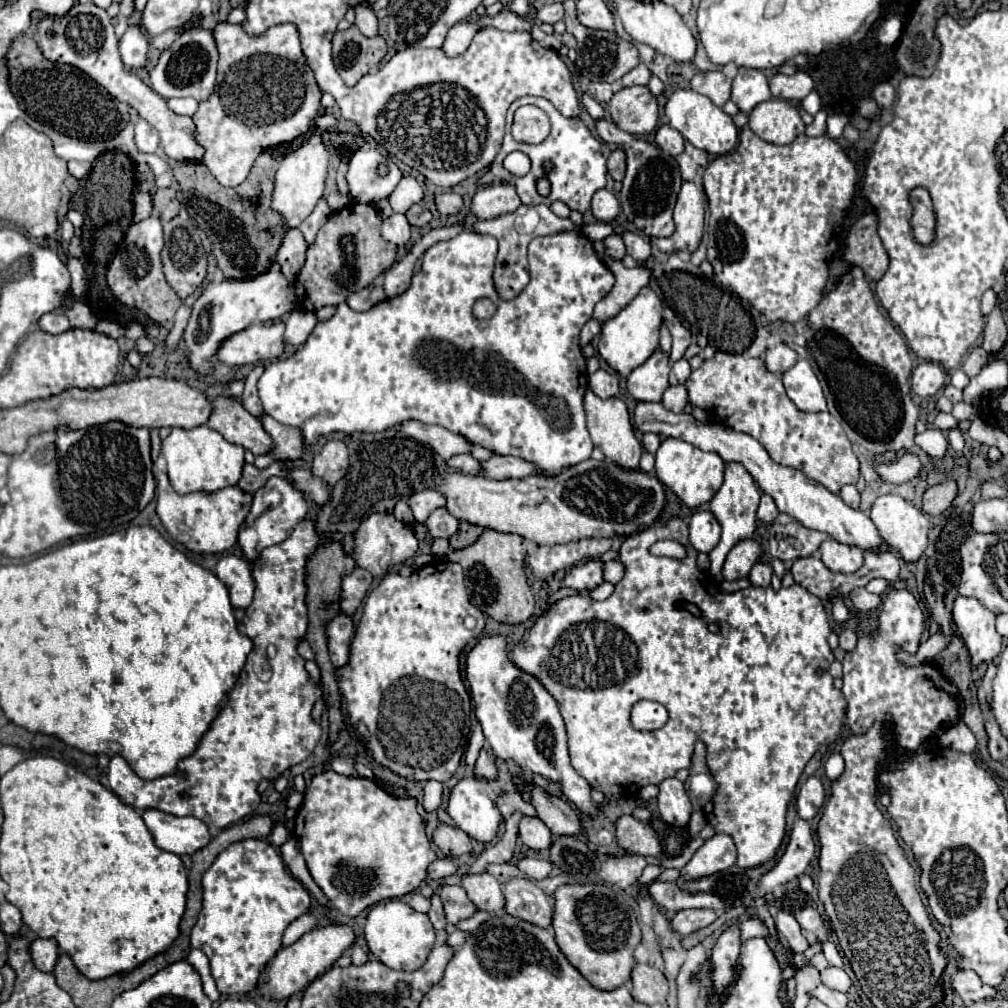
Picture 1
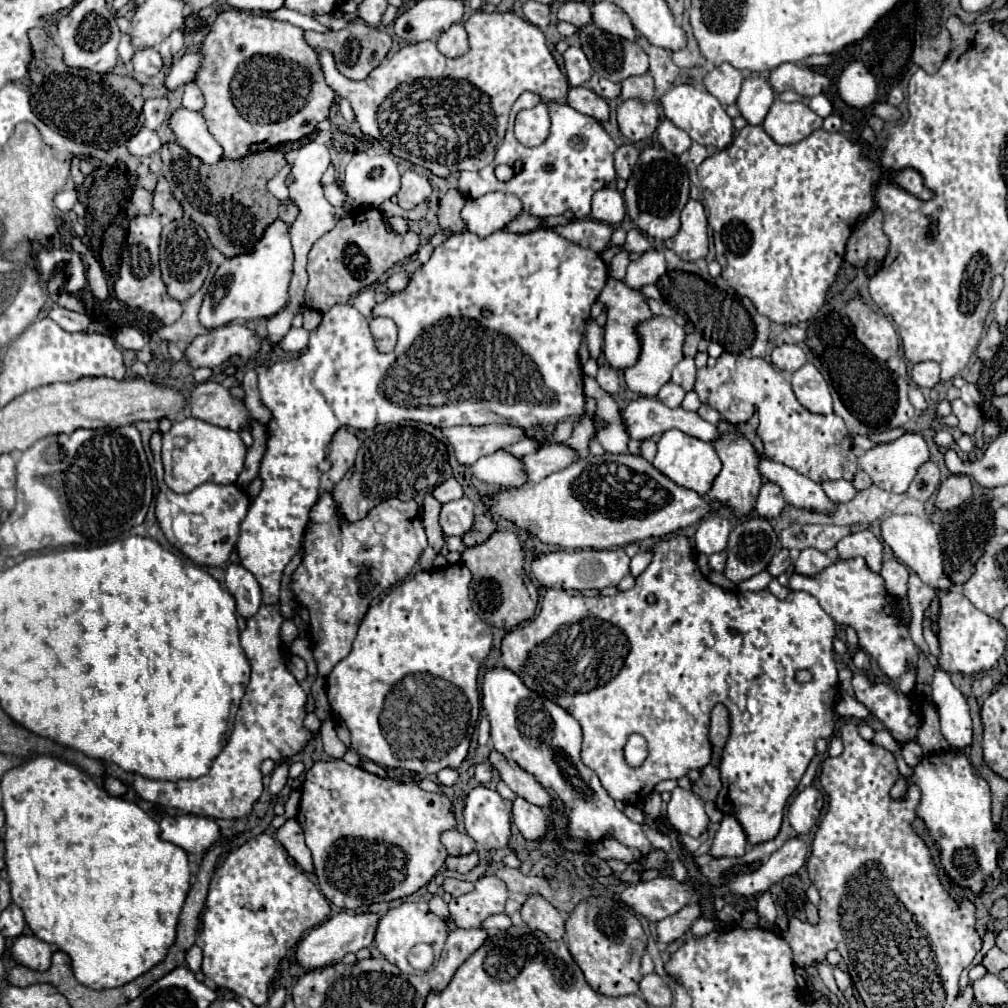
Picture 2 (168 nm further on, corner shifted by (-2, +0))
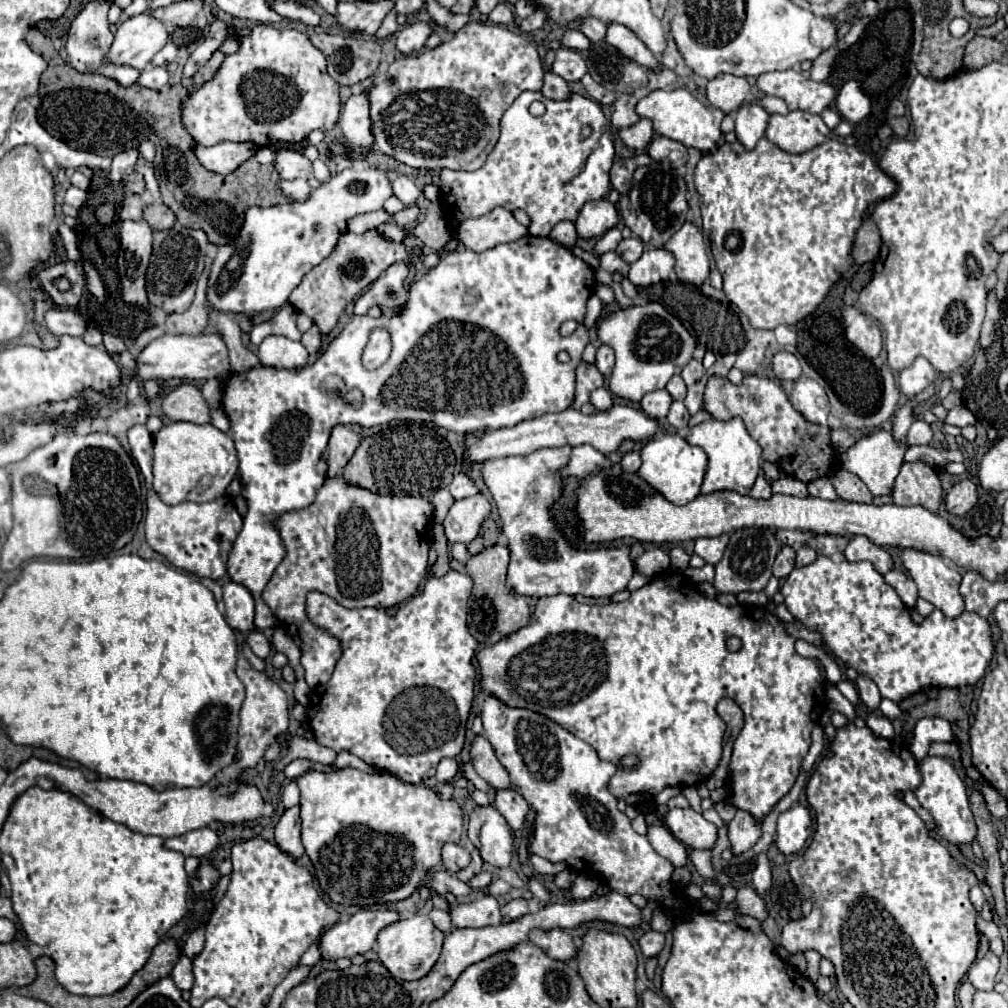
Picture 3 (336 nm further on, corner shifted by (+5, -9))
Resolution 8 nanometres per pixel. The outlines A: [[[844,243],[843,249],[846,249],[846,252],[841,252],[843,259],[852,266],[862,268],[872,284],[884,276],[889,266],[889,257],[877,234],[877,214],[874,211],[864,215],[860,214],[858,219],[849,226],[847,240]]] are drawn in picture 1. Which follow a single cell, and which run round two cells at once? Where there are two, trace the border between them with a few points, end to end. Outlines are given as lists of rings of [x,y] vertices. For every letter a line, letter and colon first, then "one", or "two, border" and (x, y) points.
A: one

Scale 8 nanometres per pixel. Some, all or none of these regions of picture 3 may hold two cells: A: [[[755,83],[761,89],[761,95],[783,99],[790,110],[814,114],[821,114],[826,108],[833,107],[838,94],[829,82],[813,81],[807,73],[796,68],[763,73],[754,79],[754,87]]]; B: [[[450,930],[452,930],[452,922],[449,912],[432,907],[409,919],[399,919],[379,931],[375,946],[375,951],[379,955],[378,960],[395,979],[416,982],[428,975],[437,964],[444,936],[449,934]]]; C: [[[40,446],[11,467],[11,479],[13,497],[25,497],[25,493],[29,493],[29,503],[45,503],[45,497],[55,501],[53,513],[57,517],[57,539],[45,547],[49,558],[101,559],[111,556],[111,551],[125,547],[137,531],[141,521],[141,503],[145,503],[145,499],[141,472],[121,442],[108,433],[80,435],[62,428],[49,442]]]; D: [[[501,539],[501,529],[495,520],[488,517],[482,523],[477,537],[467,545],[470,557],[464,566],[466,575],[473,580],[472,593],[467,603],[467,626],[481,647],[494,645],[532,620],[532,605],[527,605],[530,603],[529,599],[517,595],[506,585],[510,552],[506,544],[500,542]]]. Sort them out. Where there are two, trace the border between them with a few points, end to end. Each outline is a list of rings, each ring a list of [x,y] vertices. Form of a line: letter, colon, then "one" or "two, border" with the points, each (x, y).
A: one
B: two, border (426, 912), (430, 920), (445, 934)
C: one
D: two, border (499, 542), (483, 548), (470, 556)

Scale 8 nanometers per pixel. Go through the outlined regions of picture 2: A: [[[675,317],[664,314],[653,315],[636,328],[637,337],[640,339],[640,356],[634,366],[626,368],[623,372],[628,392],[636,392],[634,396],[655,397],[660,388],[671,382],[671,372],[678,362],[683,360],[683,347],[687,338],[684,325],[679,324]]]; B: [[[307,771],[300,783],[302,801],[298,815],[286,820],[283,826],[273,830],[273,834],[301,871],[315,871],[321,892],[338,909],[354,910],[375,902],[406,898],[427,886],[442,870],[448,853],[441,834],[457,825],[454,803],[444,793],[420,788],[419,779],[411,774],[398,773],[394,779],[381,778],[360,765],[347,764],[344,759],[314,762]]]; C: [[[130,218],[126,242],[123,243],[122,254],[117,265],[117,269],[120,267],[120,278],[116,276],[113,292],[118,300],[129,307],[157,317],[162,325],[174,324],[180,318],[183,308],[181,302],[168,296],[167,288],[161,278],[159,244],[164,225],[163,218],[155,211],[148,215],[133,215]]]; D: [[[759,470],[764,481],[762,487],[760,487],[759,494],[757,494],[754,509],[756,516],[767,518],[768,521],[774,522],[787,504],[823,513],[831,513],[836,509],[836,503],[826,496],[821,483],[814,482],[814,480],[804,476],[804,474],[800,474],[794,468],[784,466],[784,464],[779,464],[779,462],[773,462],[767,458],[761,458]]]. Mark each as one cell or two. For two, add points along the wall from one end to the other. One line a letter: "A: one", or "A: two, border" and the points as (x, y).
A: one
B: two, border (295, 817), (302, 828), (305, 845), (310, 851), (313, 870)
C: one
D: two, border (764, 480), (773, 481), (781, 489), (783, 499), (787, 503)

